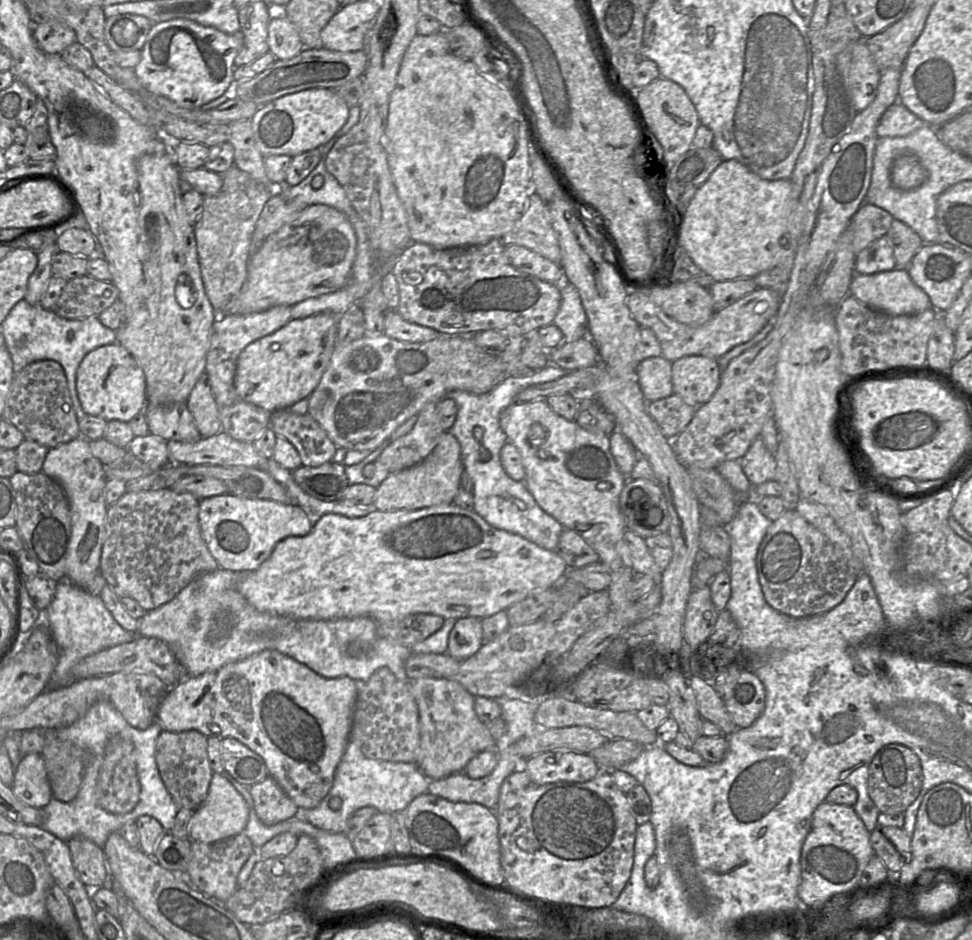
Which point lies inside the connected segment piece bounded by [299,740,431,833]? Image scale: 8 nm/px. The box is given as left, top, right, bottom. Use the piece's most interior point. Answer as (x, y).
(359, 781)

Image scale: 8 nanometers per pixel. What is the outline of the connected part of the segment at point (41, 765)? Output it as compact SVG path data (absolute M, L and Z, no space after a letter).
M39 753L22 757L14 771L11 789L15 797L33 808L43 809L52 799L44 759Z

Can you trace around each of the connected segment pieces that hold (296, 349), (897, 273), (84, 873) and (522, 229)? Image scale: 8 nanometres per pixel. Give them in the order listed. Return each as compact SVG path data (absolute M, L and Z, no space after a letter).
M322 312L301 319L291 318L275 332L247 345L237 359L234 388L238 397L271 413L308 398L338 344L338 317Z
M898 268L876 274L855 274L850 285L850 292L859 302L886 314L917 314L930 308L931 301L923 289L911 279L907 268Z
M82 837L67 841L73 866L81 882L89 889L106 886L112 879L103 849Z
M532 185L526 211L500 239L504 246L519 245L558 265L560 263L559 243L547 203L532 190Z

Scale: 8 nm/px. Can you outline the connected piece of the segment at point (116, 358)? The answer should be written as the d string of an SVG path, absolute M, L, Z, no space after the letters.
M119 343L100 346L85 355L76 373L76 389L87 415L129 422L146 406L146 380L137 360Z

